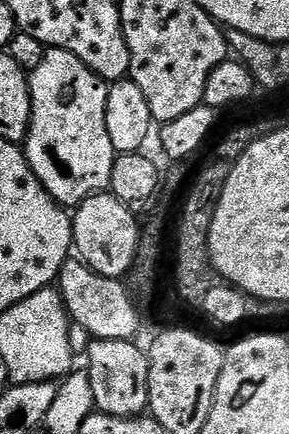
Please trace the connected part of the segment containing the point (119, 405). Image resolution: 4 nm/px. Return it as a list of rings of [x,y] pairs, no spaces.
[[[96,339],[96,341],[92,343],[94,346],[89,350],[89,363],[87,363],[87,369],[91,378],[91,387],[94,393],[96,409],[100,411],[100,413],[115,414],[119,418],[136,418],[146,413],[149,405],[149,356],[144,349],[140,350],[136,344],[136,341],[130,339]]]

